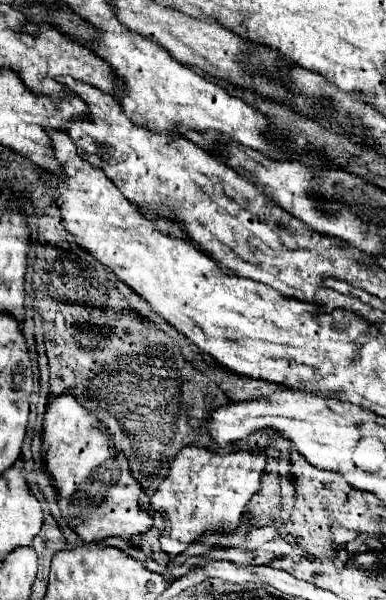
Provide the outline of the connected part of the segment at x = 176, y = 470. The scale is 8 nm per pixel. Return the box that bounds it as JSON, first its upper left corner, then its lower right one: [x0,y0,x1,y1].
[151,446,267,558]

